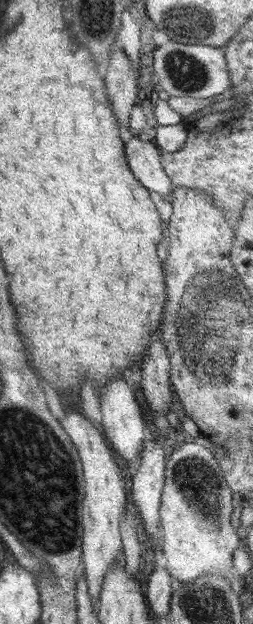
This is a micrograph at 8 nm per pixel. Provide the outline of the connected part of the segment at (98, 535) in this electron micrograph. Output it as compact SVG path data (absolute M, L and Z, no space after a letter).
M77 406L65 408L61 418L61 426L69 435L77 454L80 456L84 470L84 502L82 507L82 554L84 575L89 585L89 595L94 600L94 607L103 588L103 579L109 568L121 556L124 545L121 538L121 511L125 511L127 505L127 490L123 488L123 472L117 462L117 456L113 447L101 435L95 425L79 412Z

